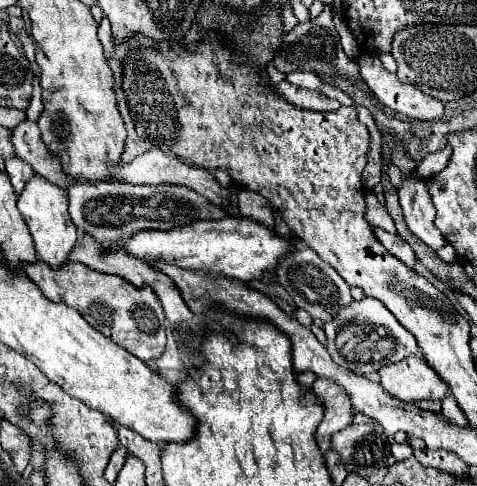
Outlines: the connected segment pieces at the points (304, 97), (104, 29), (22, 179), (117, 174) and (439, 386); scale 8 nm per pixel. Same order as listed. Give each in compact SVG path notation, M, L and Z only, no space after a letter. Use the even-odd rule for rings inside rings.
M286 80L276 86L276 92L282 94L288 102L292 102L292 104L296 104L300 108L306 108L306 110L328 112L328 110L338 110L340 108L340 102L338 100L326 98L320 92L310 92L310 90L298 88L298 86L294 86L294 84L286 82Z
M106 16L99 23L98 38L103 46L105 55L113 55L113 40L111 32L111 24Z
M10 158L10 160L6 160L6 174L10 176L10 182L14 186L14 192L20 194L22 188L24 188L24 184L26 184L26 180L30 180L30 176L34 174L34 170L24 160Z
M154 148L154 150L146 152L146 154L140 154L128 164L120 162L116 166L110 166L110 176L114 180L122 180L122 182L130 182L130 184L184 184L184 186L196 190L198 194L206 196L216 206L230 206L232 204L228 188L222 188L218 184L216 176L210 170L200 168L200 166L184 164L184 162L180 162L180 158L164 154L160 148Z
M408 356L398 364L386 364L380 372L380 384L400 400L416 402L416 400L442 400L450 388L448 384L436 374L436 370L422 358L422 356Z

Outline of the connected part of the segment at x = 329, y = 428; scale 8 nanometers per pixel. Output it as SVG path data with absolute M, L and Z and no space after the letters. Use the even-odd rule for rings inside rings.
M316 378L314 392L320 396L324 404L324 420L318 426L316 440L318 440L320 450L328 452L332 434L352 424L354 410L352 410L350 394L342 386L338 386L334 380Z

